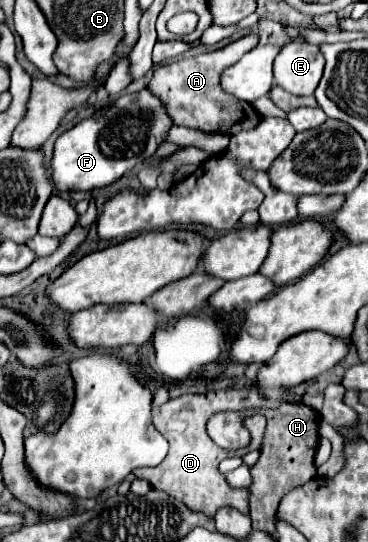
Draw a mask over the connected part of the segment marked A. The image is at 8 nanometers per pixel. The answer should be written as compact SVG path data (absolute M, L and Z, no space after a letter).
M246 35L226 45L224 49L218 49L212 53L202 53L190 59L178 59L166 65L154 65L154 73L146 89L164 103L164 109L168 111L168 117L172 119L174 125L204 129L214 133L232 133L242 119L246 119L244 121L246 125L252 125L252 121L248 123L248 119L256 119L254 109L248 103L240 103L236 97L220 89L220 73L222 69L236 63L256 43L258 43L256 35Z

